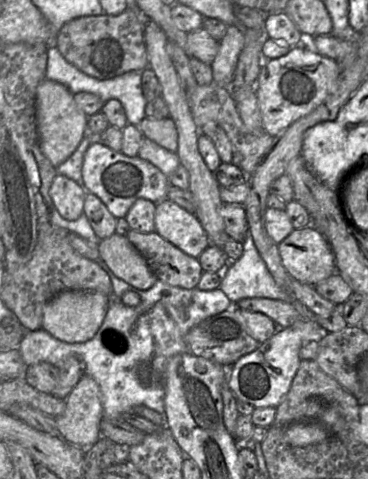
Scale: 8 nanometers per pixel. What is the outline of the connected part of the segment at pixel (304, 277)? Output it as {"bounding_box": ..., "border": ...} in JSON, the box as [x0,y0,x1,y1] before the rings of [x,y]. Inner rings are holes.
{"bounding_box":[278,225,336,286],"border":[[[314,225],[294,229],[278,249],[282,264],[293,280],[315,286],[336,273],[333,250]]]}

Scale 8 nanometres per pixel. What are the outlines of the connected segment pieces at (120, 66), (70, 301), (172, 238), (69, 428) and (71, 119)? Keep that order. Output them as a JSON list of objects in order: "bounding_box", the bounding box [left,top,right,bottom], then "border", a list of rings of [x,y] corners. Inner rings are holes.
[{"bounding_box":[54,8,148,80],"border":[[[127,8],[119,15],[82,16],[65,23],[57,32],[54,45],[63,58],[85,74],[105,80],[148,67],[144,27],[136,13]]]},{"bounding_box":[42,290,111,343],"border":[[[66,290],[58,293],[43,309],[42,329],[68,343],[84,343],[92,339],[100,329],[111,299],[92,290]]]},{"bounding_box":[155,198,211,258],"border":[[[167,198],[156,204],[155,231],[194,258],[211,245],[196,215]]]},{"bounding_box":[55,375,104,448],"border":[[[85,375],[67,397],[64,412],[55,418],[63,439],[84,448],[93,446],[102,436],[100,425],[104,419],[97,381]]]},{"bounding_box":[36,79,88,168],"border":[[[44,79],[36,90],[36,123],[40,149],[56,168],[78,147],[88,130],[88,116],[78,108],[72,94],[64,85]]]}]

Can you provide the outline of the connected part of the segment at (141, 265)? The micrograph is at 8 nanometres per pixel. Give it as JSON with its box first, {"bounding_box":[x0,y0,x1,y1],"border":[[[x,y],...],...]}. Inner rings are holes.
{"bounding_box":[98,234,158,290],"border":[[[112,234],[98,243],[100,257],[116,276],[139,290],[150,289],[158,278],[125,235]]]}

